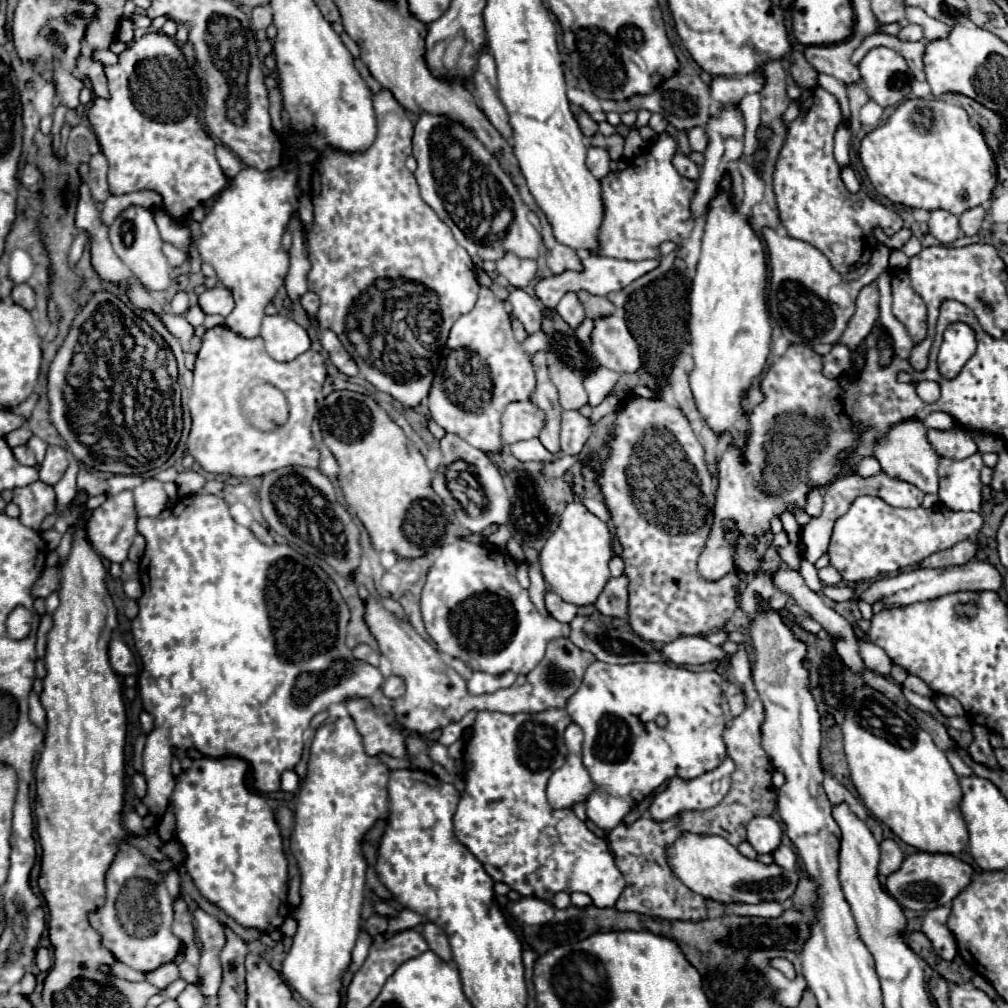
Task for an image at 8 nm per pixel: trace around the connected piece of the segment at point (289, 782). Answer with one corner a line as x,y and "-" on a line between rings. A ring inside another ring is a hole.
288,770
282,774
282,790
284,792
296,792
298,786
300,786
300,776
294,772
294,770

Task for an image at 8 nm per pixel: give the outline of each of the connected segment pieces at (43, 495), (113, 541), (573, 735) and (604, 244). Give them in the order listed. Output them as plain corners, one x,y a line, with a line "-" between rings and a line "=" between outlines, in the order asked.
34,482
24,488
14,490
14,504
20,508
20,522
36,532
40,532
40,524
48,514
56,512
54,488
42,482
=
124,490
94,510
88,522
88,540
102,558
124,562
138,532
136,520
132,490
=
570,724
564,734
568,756
560,770
556,770
548,782
548,802
552,808
574,808
584,802
584,794
590,794
592,780
582,764
582,730
=
662,132
650,142
640,156
622,172
610,172
602,180
602,204
604,218
598,232
600,248
594,250
600,256
620,260
646,260
658,258
658,244
670,240
680,244
694,228
690,214
690,198
696,184
676,172
672,158
678,152
674,138

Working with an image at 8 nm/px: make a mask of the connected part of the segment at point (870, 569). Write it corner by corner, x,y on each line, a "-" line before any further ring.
858,496
850,510
840,516
834,524
832,542
828,548
830,566
834,566
842,580
864,582
876,580
880,574
892,574
908,568
918,568
924,558
934,552
948,550
956,542
976,538
982,526
982,516
978,512
954,512
942,504
932,508
894,508
882,498

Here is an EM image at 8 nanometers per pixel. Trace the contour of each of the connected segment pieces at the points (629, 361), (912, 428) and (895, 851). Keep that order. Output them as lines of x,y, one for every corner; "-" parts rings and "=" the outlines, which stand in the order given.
618,314
594,322
594,358
600,366
614,372
638,372
642,356
636,340
632,338
626,320
=
904,420
896,426
890,426
888,432
884,432
880,438
874,440
872,456
880,462
886,474
918,486
924,494
936,494
938,490
936,468
940,456
934,454
930,442
926,440
926,426
920,420
=
882,840
880,850
882,850
882,860
880,860
878,870
880,870
882,876
888,876
902,866
904,856
902,856
902,850
898,848
898,844
894,840

